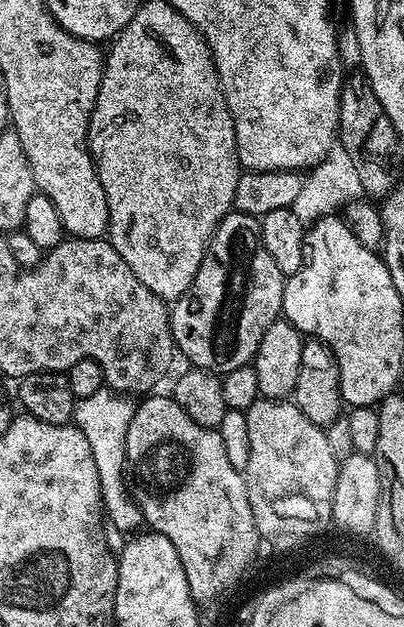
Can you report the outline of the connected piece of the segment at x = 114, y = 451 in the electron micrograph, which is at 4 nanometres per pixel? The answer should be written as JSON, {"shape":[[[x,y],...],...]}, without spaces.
{"shape":[[[105,386],[101,390],[97,390],[97,394],[89,394],[89,398],[75,401],[73,423],[76,428],[81,430],[81,434],[85,434],[85,439],[89,441],[89,450],[93,450],[93,462],[99,479],[106,523],[121,533],[135,534],[144,527],[144,522],[141,510],[129,495],[129,484],[125,479],[125,465],[127,463],[125,458],[125,434],[129,434],[129,422],[133,422],[133,414],[135,413],[135,404],[127,400],[130,399],[126,395],[113,392]]]}

